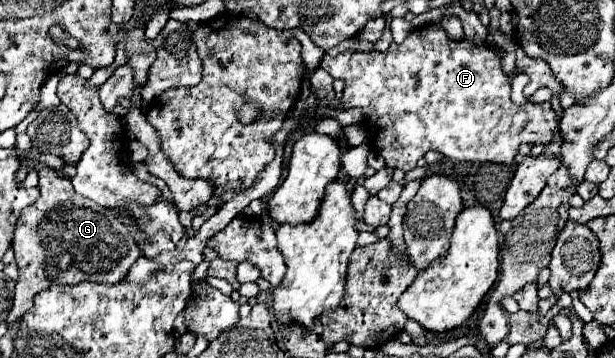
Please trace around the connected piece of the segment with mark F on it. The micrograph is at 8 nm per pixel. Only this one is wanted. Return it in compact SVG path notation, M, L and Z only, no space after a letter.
M434 23L434 25L422 25L422 27L416 27L402 45L396 45L392 43L388 53L378 53L378 51L370 51L370 53L342 53L342 55L336 55L336 57L330 57L326 55L320 63L320 67L330 73L334 79L342 79L344 81L344 95L340 99L340 107L342 109L352 109L352 107L360 107L364 111L364 125L368 129L368 133L372 135L370 137L370 145L376 149L376 153L382 155L382 159L386 161L388 167L394 167L394 169L402 169L402 171L410 171L416 167L418 159L426 155L426 151L438 151L450 159L458 159L458 161L476 161L476 163L504 163L504 165L510 165L514 161L514 155L518 151L518 145L520 143L534 143L534 145L546 145L554 139L555 132L559 131L560 121L557 118L556 113L551 107L550 102L544 102L540 104L526 103L518 105L510 101L510 77L502 71L502 61L498 57L498 53L494 53L494 49L490 45L482 45L478 47L476 43L470 43L466 39L462 41L454 41L446 35L446 31L442 29L442 25Z

